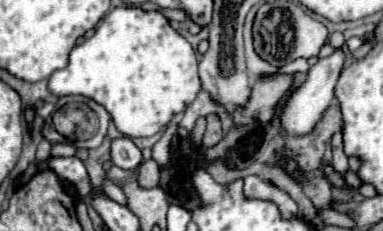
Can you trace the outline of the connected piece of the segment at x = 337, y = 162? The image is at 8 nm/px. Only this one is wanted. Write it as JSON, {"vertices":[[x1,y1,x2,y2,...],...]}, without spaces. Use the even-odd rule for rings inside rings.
{"vertices":[[339,132,339,138,333,138,333,166,341,174,347,174,349,172,347,156,343,152,343,136,341,136,341,132]]}

